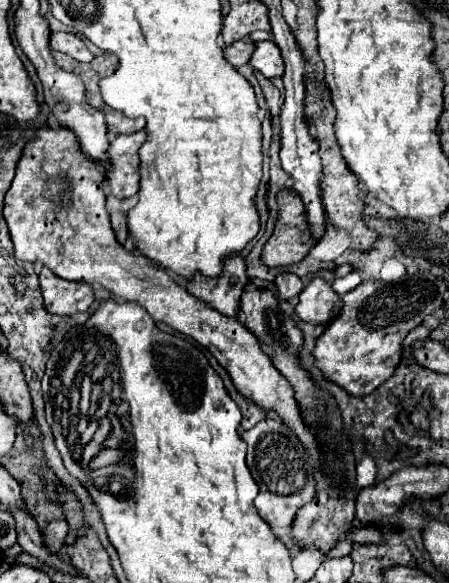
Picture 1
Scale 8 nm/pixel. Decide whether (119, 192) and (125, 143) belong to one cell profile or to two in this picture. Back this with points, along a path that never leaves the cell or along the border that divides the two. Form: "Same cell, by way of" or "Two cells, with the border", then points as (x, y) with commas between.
Same cell, by way of (114, 155)

